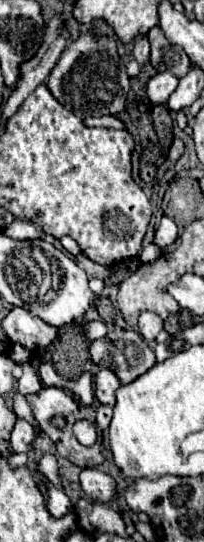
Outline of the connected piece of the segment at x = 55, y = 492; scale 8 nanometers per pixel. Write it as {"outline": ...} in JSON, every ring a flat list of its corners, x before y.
{"outline":[[41,478,41,480,43,480,43,486,47,488,47,510,49,510,49,514,51,514,53,518,61,518,61,516,65,516,67,512,71,512,73,506,71,506,67,494,65,494,61,488,53,486,47,478]]}

